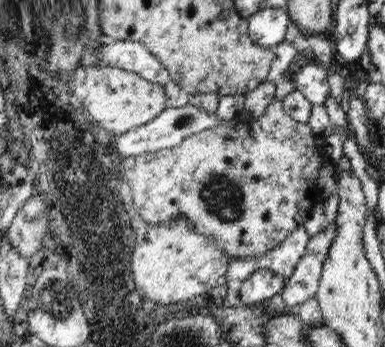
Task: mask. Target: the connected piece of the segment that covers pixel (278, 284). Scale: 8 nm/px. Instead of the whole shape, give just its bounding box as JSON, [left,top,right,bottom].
[239,269,286,306]

